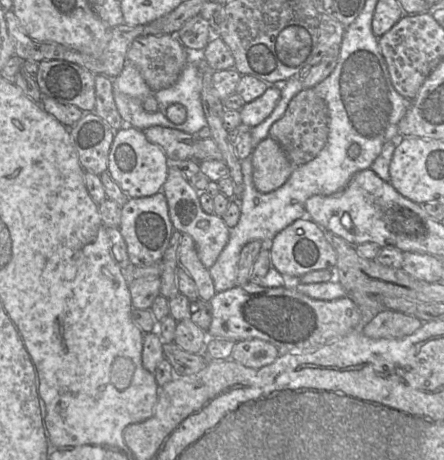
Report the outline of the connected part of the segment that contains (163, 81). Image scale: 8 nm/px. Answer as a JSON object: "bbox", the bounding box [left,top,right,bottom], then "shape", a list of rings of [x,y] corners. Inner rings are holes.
{"bbox":[127,35,199,91],"shape":[[[145,35],[137,37],[127,51],[127,61],[136,66],[142,78],[153,91],[168,88],[176,83],[183,68],[191,59],[199,59],[199,54],[190,53],[176,35]]]}

